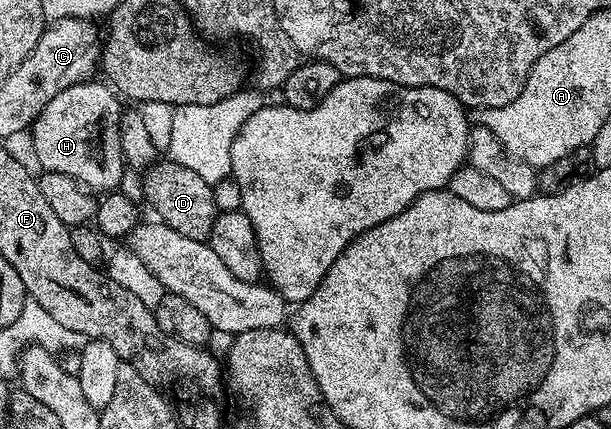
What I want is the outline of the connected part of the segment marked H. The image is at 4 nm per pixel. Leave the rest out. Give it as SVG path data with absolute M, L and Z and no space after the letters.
M96 82L70 85L49 99L33 121L30 136L32 151L44 171L66 173L93 192L108 193L121 186L126 168L120 136L122 99L107 82Z

